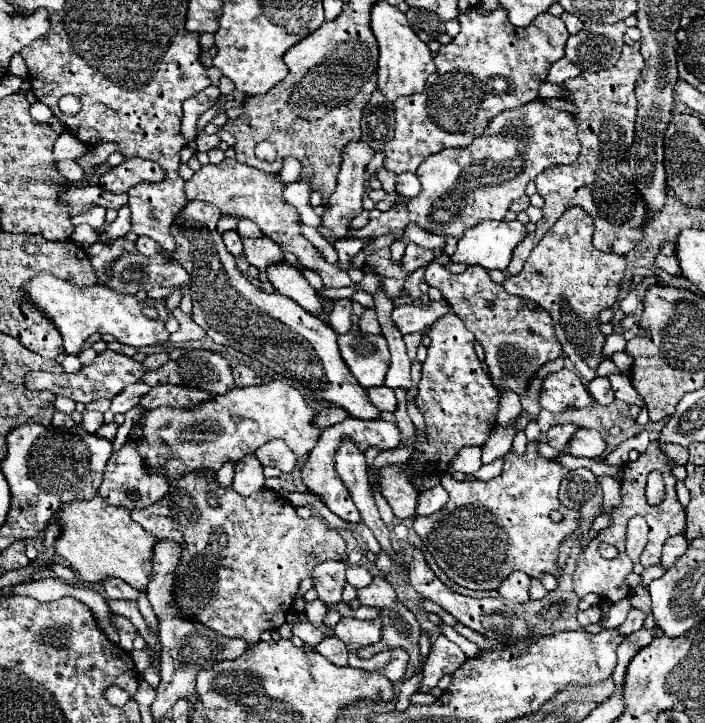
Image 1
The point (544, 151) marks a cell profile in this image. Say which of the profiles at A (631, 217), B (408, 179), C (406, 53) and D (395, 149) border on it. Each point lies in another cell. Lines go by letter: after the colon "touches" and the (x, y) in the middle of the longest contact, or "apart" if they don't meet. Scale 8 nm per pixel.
A: touches (568, 163)
B: touches (420, 180)
C: apart
D: touches (476, 137)

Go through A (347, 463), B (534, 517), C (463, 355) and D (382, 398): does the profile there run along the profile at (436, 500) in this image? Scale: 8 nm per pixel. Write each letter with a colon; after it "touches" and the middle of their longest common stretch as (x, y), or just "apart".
A: apart
B: touches (442, 507)
C: touches (416, 503)
D: apart

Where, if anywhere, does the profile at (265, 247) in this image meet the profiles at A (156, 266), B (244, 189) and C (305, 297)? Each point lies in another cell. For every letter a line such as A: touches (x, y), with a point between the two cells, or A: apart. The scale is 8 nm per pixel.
A: apart
B: touches (274, 242)
C: touches (274, 265)

